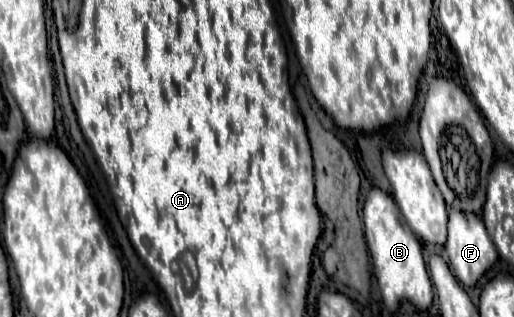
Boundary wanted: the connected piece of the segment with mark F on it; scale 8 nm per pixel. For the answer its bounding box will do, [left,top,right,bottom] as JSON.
[445,210,497,286]

